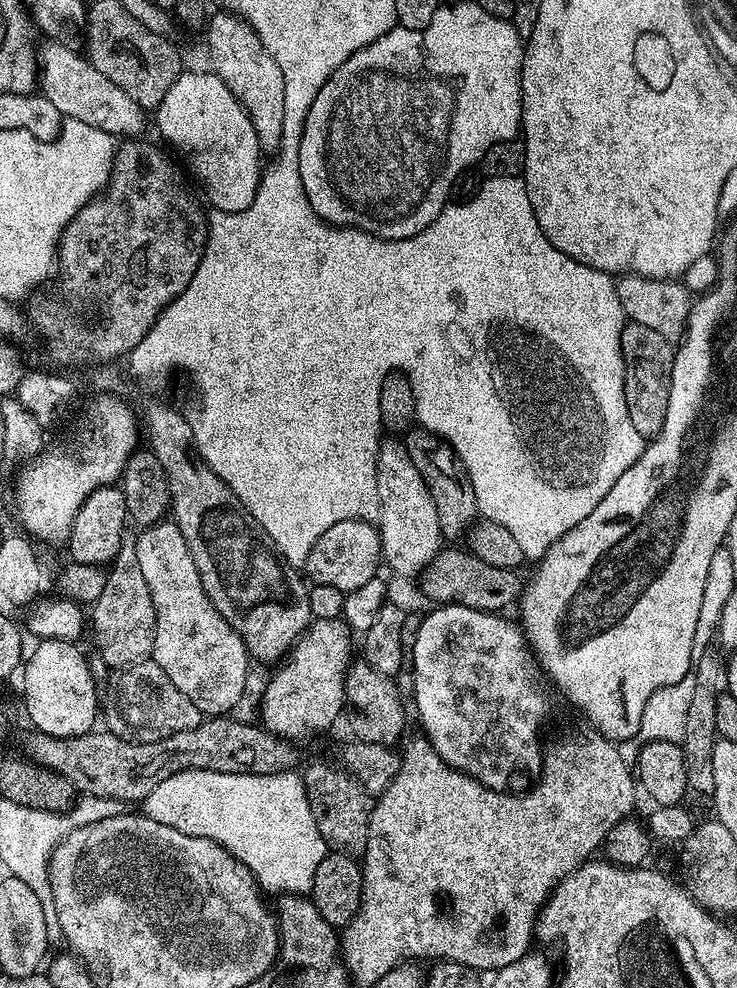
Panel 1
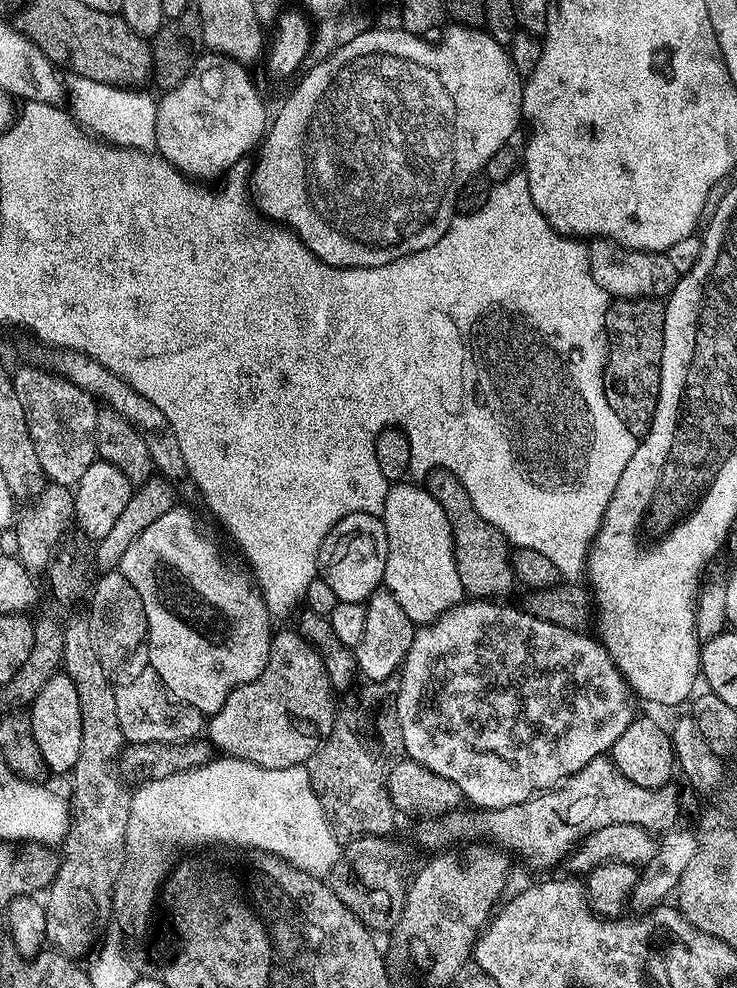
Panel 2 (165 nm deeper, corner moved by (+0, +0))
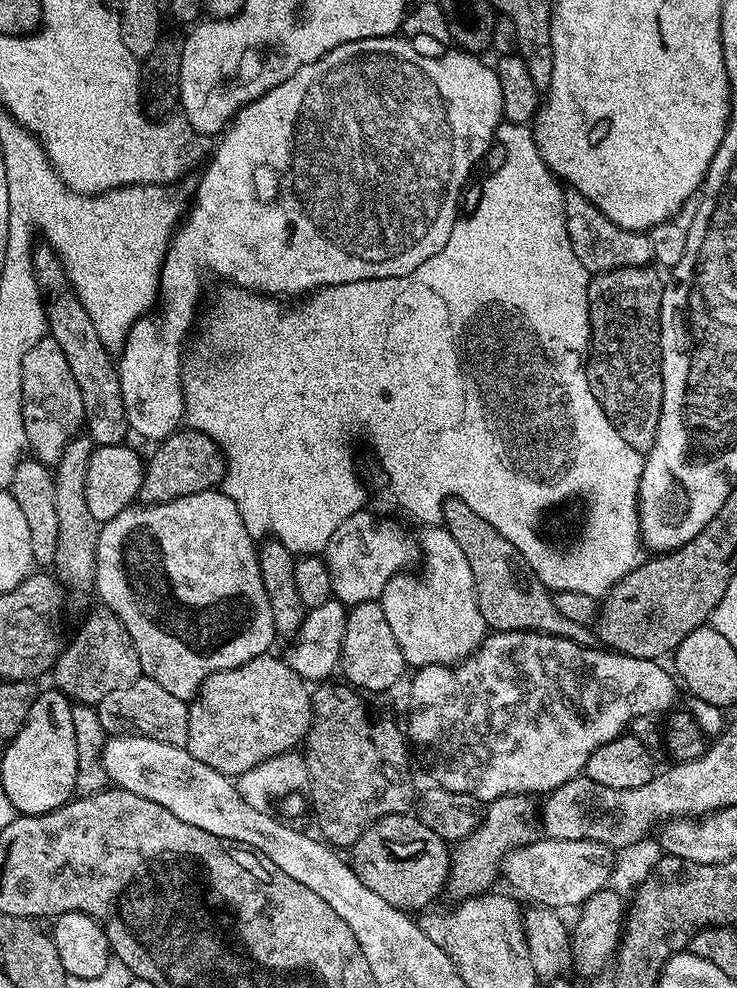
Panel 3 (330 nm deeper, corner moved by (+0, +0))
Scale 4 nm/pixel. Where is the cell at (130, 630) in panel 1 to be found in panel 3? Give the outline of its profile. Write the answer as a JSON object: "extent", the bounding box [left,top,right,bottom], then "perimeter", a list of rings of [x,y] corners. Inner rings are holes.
{"extent":[50,611,142,705],"perimeter":[[[99,611],[90,613],[77,630],[76,637],[63,645],[50,673],[50,679],[56,683],[53,684],[55,691],[64,693],[77,704],[99,705],[110,690],[122,690],[122,686],[130,686],[142,676],[138,650],[134,650],[130,634],[113,612]]]}

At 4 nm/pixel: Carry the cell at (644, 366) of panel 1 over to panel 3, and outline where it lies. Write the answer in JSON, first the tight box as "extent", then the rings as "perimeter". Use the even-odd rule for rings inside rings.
{"extent":[586,266,665,454],"perimeter":[[[645,266],[642,268],[615,268],[609,272],[597,272],[588,282],[588,313],[590,314],[590,326],[592,327],[592,343],[590,355],[586,360],[588,369],[588,381],[594,398],[600,404],[600,408],[610,418],[614,430],[622,434],[622,439],[629,446],[634,446],[642,454],[646,454],[654,446],[654,440],[658,434],[658,418],[662,414],[662,366],[660,365],[660,307],[662,306],[662,294],[664,293],[665,277],[655,267]]]}

